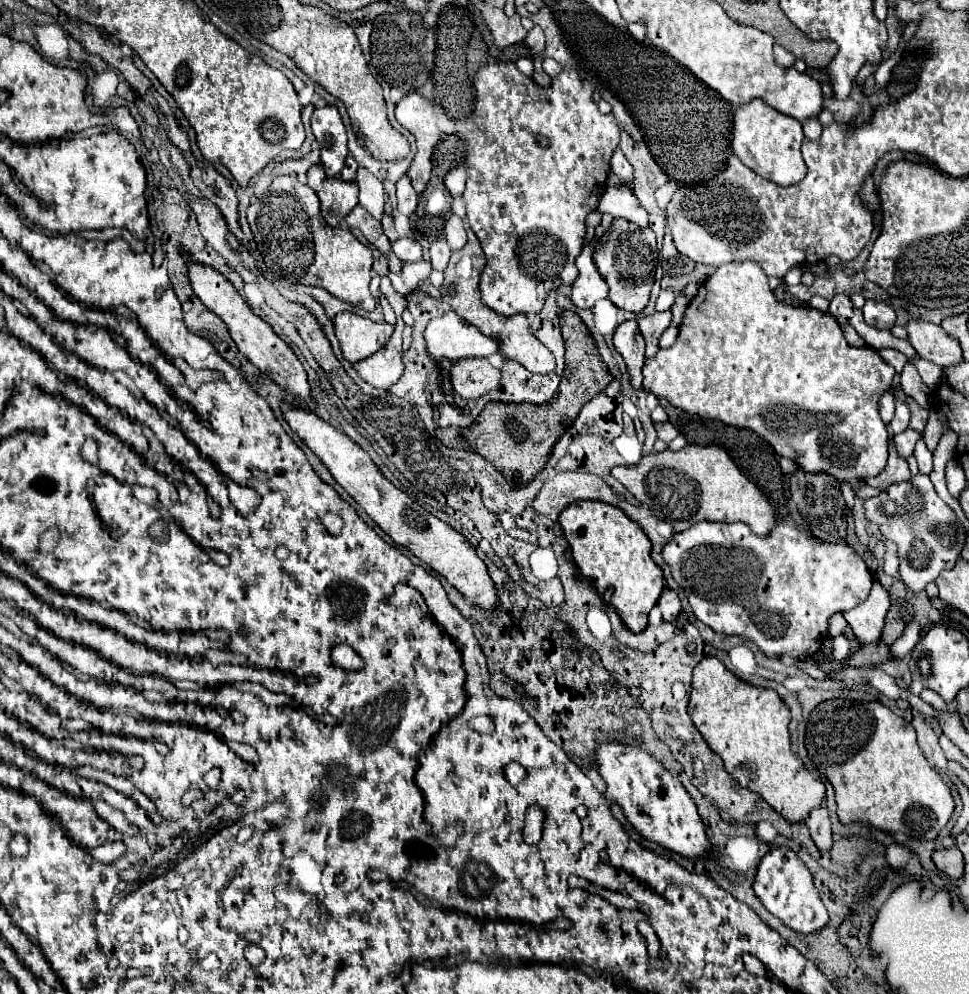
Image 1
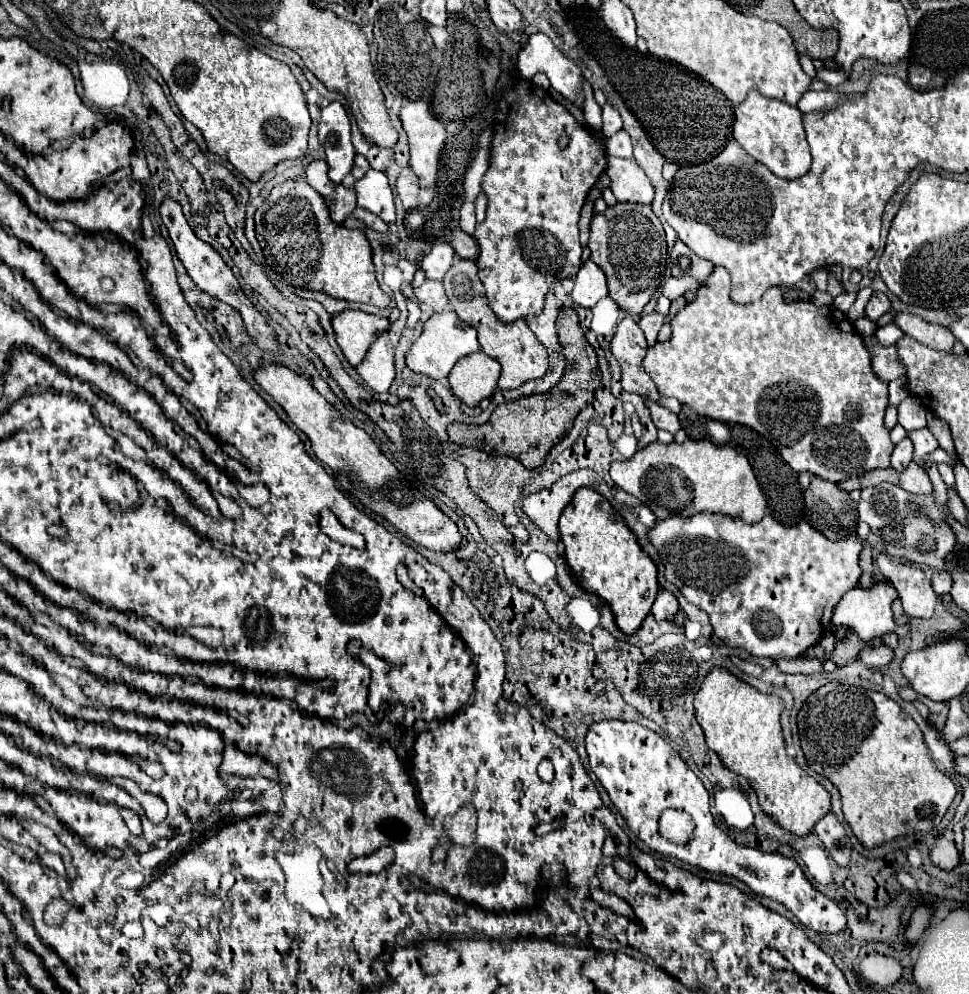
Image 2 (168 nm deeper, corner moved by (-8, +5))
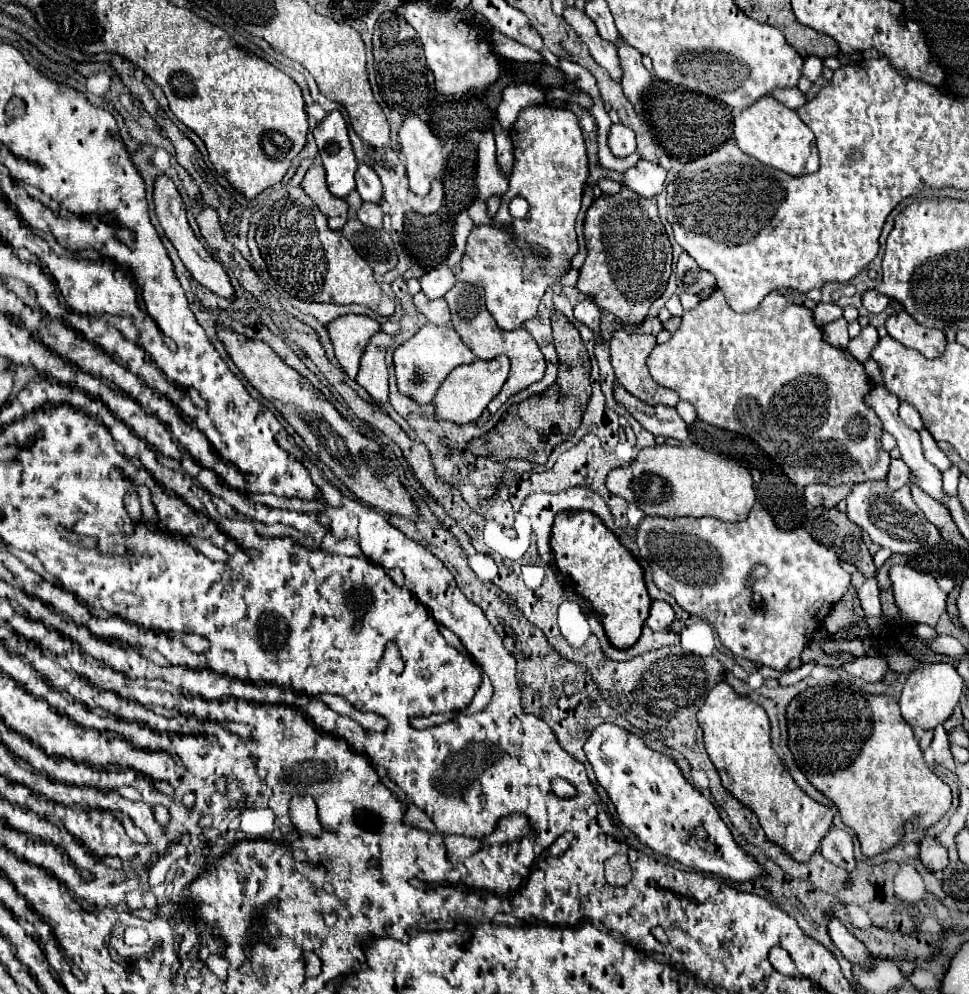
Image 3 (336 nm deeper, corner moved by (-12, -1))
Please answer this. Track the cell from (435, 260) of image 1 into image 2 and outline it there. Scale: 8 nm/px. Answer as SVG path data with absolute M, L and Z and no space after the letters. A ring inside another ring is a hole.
M438 242L432 246L432 250L424 256L422 268L426 270L426 278L430 280L442 280L444 274L450 270L454 262L454 248L448 242Z

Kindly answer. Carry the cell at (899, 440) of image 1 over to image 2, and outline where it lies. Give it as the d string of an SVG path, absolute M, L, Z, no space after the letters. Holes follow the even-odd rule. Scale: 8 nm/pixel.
M904 438L900 444L896 444L894 452L892 452L892 468L896 470L904 470L910 462L912 462L912 440Z

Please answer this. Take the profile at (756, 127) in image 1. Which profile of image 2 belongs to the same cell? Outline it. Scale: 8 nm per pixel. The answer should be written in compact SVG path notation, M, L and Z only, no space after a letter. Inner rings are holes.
M748 94L748 98L734 112L732 134L736 142L758 162L770 168L776 176L798 180L810 170L810 150L802 126L802 112L780 100L768 100L762 94Z

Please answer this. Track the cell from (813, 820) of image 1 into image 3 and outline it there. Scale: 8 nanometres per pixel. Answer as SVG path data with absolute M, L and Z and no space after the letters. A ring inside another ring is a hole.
M830 828L826 838L822 840L820 852L834 866L840 866L844 870L854 870L856 868L856 860L854 860L852 846L854 846L852 844L852 836L848 832L838 830L838 828Z

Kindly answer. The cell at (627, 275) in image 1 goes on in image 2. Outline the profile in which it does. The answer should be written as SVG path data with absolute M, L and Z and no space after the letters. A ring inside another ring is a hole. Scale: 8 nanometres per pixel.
M624 202L608 208L604 214L594 214L588 246L592 252L590 260L596 262L608 278L610 298L628 312L642 312L662 284L666 270L666 238L652 208Z

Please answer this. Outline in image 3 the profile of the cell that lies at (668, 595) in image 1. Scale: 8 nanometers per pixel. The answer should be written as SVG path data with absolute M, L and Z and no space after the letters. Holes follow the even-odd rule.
M654 600L650 604L650 616L646 620L646 626L650 626L652 630L666 630L674 620L674 610L668 602L662 600Z

